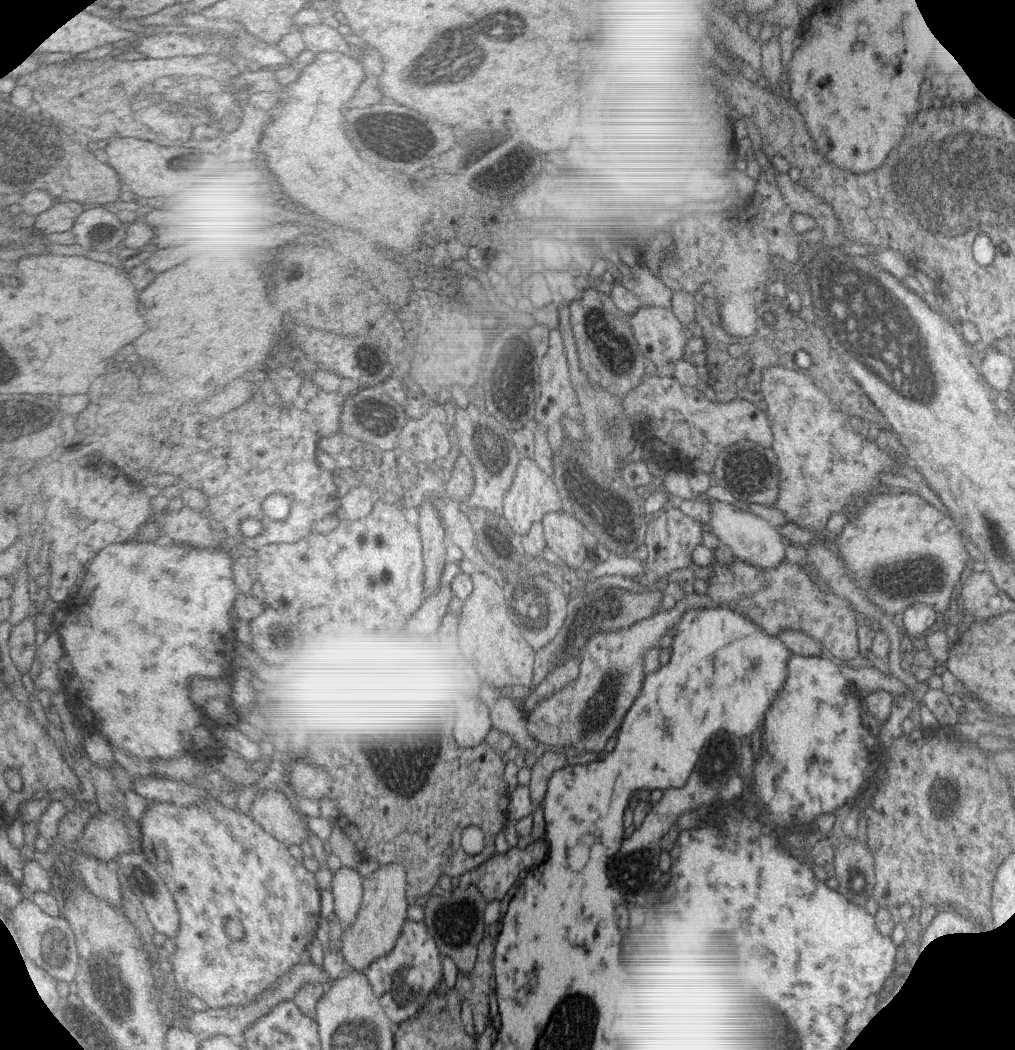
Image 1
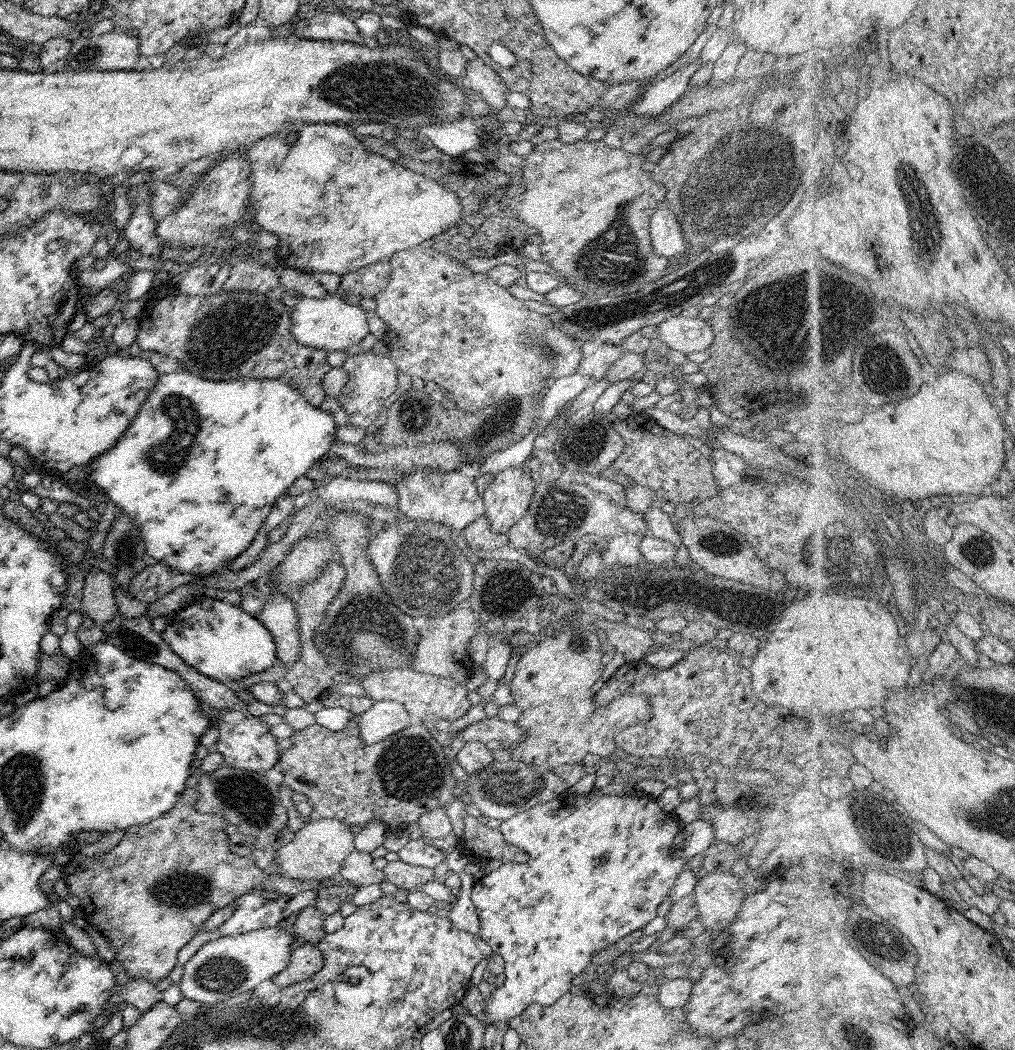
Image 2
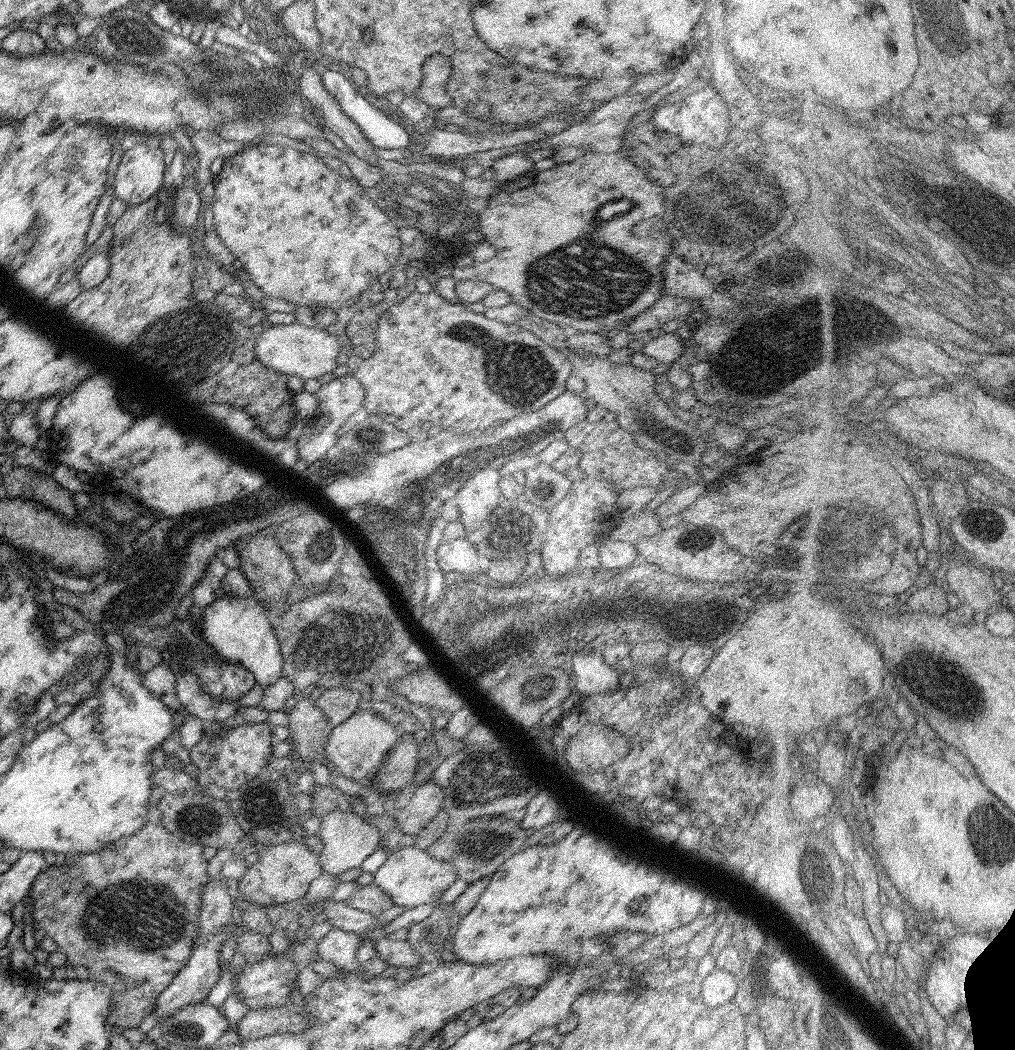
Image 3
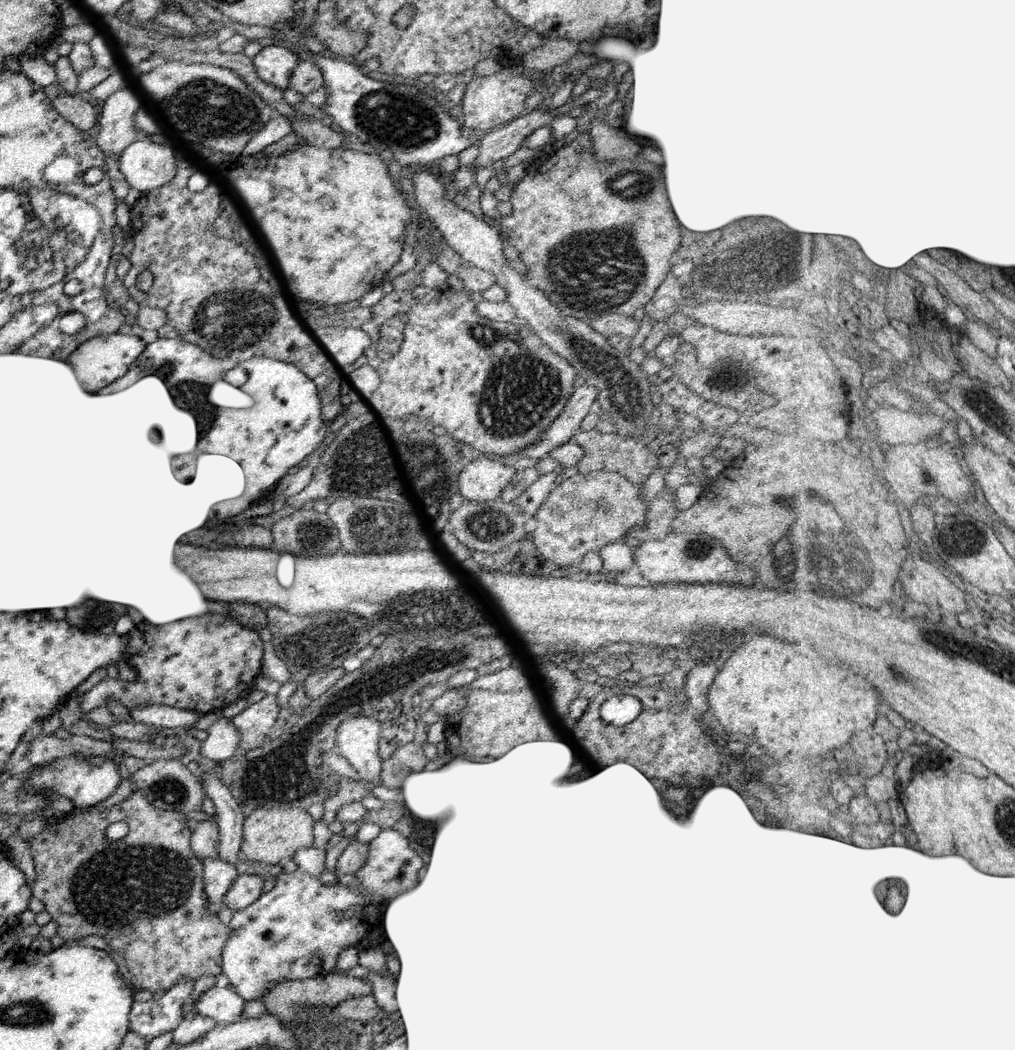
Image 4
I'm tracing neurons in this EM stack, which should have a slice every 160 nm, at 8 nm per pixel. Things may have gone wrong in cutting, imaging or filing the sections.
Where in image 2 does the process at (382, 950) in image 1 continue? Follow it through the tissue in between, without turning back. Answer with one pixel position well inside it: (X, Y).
(314, 857)

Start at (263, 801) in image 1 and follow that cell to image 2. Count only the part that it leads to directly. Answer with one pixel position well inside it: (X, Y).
(402, 875)

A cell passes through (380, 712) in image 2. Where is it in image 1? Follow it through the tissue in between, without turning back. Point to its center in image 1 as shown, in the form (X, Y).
(472, 723)

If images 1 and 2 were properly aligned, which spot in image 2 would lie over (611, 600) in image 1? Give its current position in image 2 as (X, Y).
(371, 497)

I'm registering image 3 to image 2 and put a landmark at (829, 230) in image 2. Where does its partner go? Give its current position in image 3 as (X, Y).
(838, 253)

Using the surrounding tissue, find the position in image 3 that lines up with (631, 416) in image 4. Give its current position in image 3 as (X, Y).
(628, 413)

